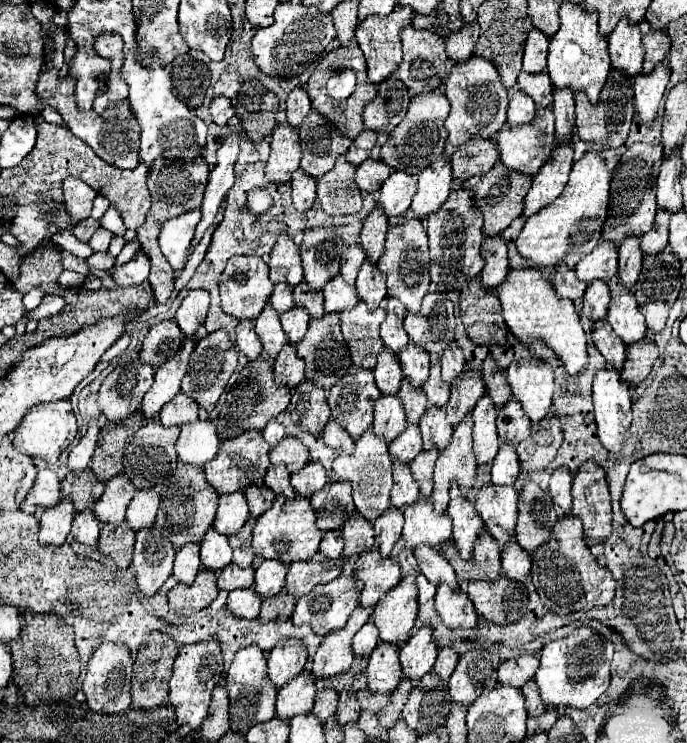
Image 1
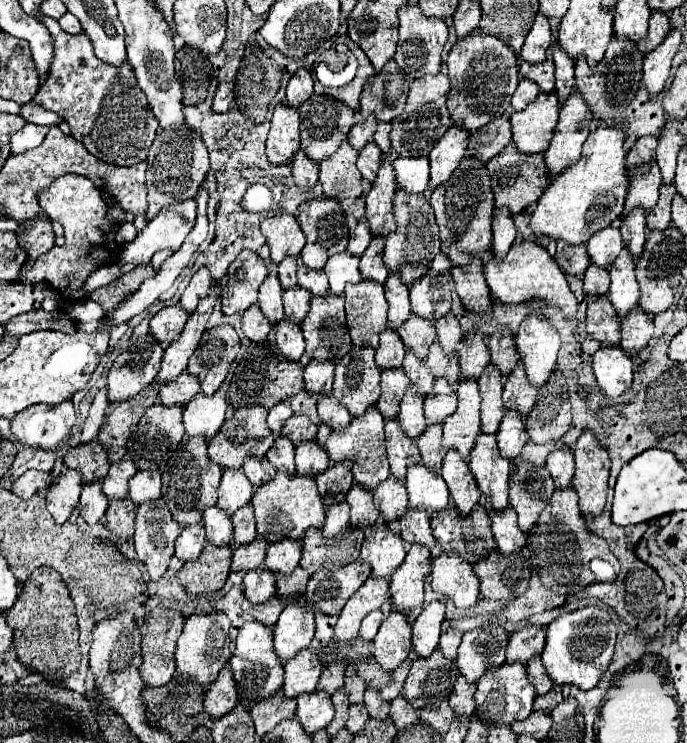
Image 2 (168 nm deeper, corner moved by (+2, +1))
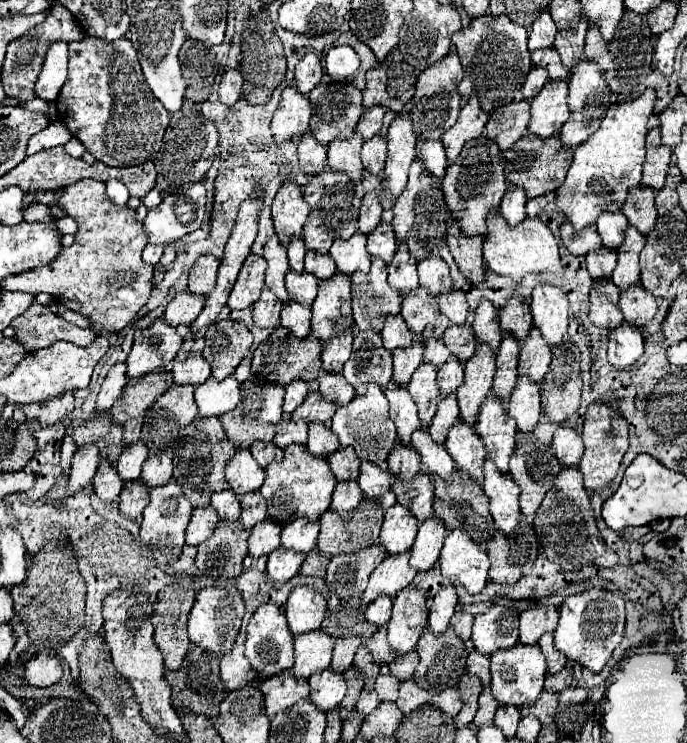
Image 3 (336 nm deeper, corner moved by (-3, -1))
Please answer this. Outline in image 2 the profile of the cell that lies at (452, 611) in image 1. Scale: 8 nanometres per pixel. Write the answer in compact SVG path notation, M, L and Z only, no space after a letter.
M442 551L438 557L432 561L432 589L440 593L446 599L452 599L456 607L474 607L478 597L480 597L480 585L478 577L472 571L472 565L462 561L456 551Z

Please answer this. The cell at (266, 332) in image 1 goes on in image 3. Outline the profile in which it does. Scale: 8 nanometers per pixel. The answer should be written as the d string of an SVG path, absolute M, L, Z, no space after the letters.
M273 235L267 245L265 245L265 253L263 257L267 259L267 273L265 273L265 285L267 289L271 289L283 303L289 301L287 289L285 289L285 273L289 269L287 263L287 249L283 249L283 245L279 245L279 239Z

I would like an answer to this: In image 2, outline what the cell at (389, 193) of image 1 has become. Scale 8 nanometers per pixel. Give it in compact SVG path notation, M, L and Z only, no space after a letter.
M398 157L394 161L396 181L406 193L422 193L430 181L428 157Z

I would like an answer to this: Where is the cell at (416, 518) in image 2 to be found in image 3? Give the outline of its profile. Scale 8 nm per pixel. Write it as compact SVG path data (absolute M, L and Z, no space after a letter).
M419 475L415 481L395 481L391 489L395 491L397 501L415 513L413 517L419 523L433 515L433 483L427 481L427 477Z

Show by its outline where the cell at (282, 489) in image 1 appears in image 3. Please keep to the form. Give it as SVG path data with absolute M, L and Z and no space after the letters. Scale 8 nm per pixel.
M283 417L273 443L283 451L293 443L295 445L305 445L307 443L307 423L303 423L303 421L291 423L289 417Z

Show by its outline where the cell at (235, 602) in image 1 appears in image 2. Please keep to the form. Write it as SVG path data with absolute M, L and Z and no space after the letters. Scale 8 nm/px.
M254 569L244 577L244 593L252 603L264 603L276 593L276 575L272 571Z

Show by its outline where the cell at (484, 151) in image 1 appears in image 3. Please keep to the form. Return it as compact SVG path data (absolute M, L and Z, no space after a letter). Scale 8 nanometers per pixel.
M513 101L499 109L499 113L491 113L485 135L495 141L495 145L505 151L517 143L519 137L525 135L529 123L529 103L527 101Z

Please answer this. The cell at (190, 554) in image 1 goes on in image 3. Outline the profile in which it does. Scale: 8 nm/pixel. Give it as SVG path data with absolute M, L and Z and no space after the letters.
M211 505L203 507L203 509L193 509L191 521L189 521L189 527L185 533L185 543L191 547L199 547L201 543L205 543L211 537L217 523L219 523L219 517L217 517L215 509L211 509Z

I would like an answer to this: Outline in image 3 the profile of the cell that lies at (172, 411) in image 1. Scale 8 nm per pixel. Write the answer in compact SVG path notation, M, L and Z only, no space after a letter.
M189 353L183 361L173 361L173 385L203 385L207 377L211 375L211 369L207 361L201 357L201 353Z

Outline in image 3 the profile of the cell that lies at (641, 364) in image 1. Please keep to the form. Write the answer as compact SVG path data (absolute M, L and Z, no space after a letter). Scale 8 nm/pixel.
M637 285L635 289L627 289L627 293L621 293L619 309L629 325L643 327L655 319L657 301L651 295L643 293L643 287Z

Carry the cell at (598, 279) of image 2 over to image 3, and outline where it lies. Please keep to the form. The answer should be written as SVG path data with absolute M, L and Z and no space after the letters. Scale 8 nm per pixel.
M601 247L599 253L589 253L587 255L587 271L593 279L611 277L615 265L617 265L617 253L611 251L611 249Z

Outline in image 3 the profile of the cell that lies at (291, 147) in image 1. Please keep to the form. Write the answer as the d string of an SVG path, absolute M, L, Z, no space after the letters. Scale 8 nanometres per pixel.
M293 85L283 89L279 107L271 121L273 139L277 145L293 139L301 139L309 129L311 107L305 95L301 95Z

